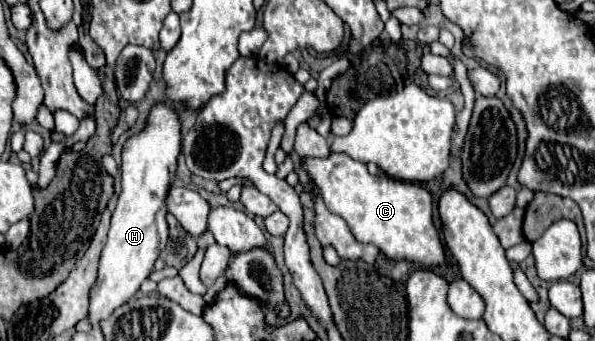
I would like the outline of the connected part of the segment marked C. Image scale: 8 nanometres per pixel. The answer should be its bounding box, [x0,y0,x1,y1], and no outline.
[302,152,444,266]

